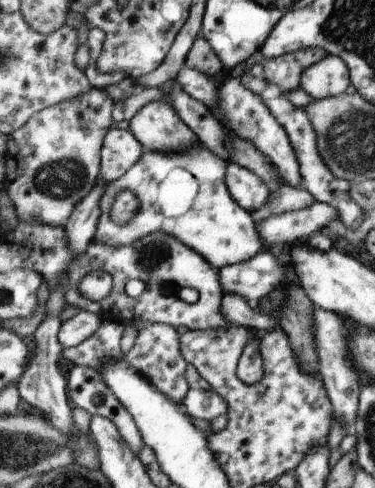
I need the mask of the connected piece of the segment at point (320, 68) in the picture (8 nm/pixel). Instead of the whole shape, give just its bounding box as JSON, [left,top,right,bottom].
[301,56,349,100]

